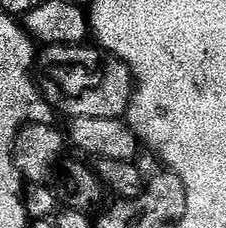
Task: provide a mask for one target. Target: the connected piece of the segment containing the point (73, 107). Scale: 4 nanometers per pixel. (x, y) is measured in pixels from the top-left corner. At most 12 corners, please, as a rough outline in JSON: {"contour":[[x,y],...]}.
{"contour":[[96,46],[42,47],[35,79],[69,118],[120,120],[129,67]]}

